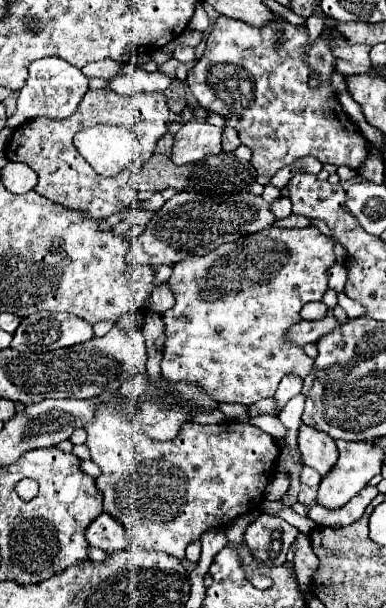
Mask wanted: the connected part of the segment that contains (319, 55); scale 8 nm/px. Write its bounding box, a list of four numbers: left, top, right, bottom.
[188,16,370,184]

